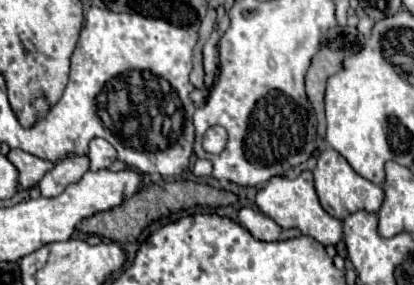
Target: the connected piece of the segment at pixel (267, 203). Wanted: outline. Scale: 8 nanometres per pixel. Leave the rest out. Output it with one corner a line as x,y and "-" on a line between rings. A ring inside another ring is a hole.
304,170
294,180
290,180
286,176
270,178
266,182
266,186
258,190
256,206
258,206
258,210
262,214
272,218
278,226
282,226
282,228
298,228
302,234
316,238
324,246
328,246
328,244
334,246
342,238
342,224
340,224
340,220
332,218
318,202
310,170

